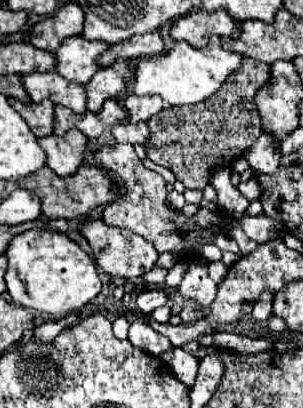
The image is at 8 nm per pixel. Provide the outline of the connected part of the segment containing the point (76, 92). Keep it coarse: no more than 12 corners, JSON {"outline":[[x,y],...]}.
{"outline":[[57,71],[23,75],[33,103],[87,111],[85,87]]}

